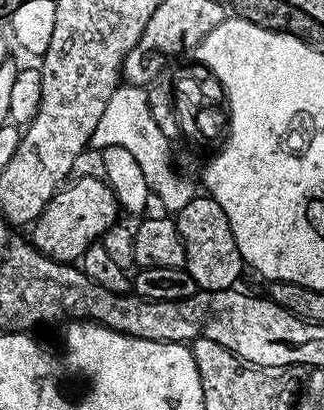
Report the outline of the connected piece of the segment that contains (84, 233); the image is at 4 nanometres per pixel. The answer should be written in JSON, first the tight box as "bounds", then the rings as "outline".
{"bounds":[30,179,117,263],"outline":[[[104,179],[74,180],[64,185],[49,200],[43,215],[30,231],[30,241],[36,250],[54,258],[56,262],[78,263],[85,251],[96,245],[105,231],[116,225],[115,206],[117,210],[115,192]]]}

